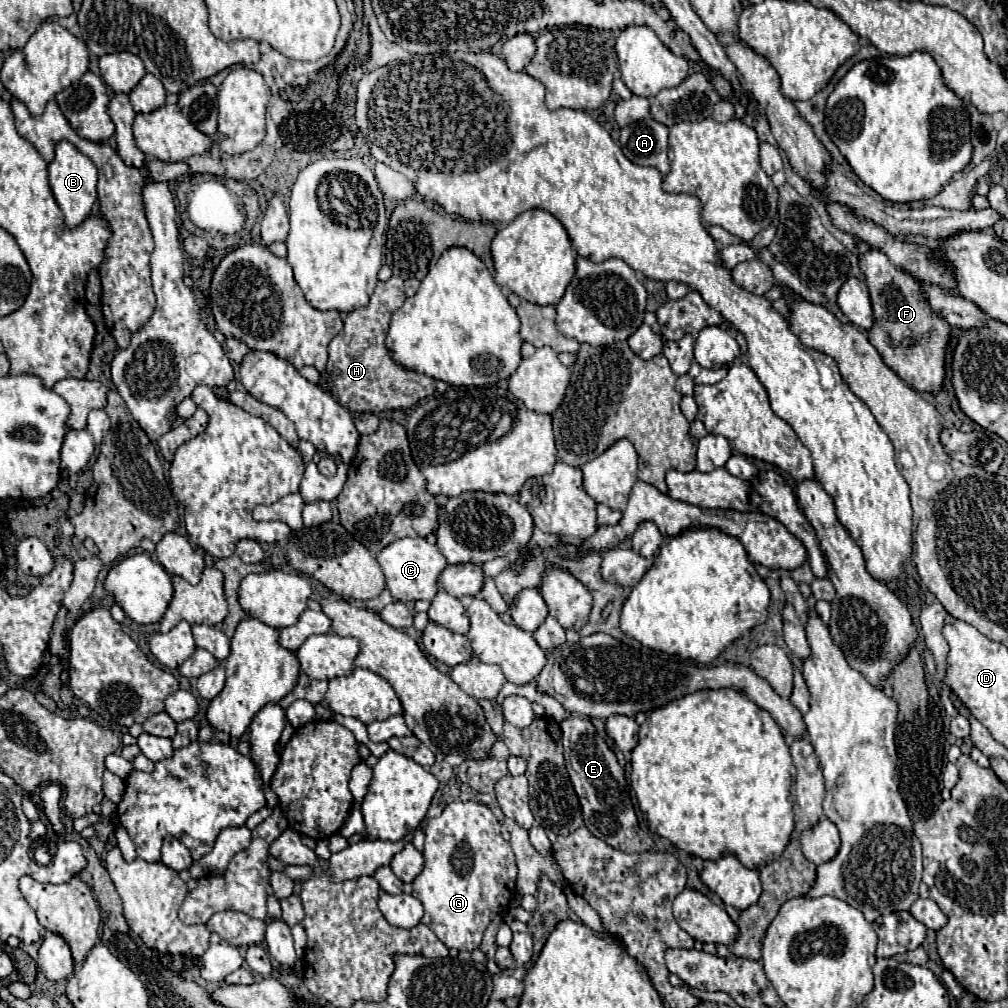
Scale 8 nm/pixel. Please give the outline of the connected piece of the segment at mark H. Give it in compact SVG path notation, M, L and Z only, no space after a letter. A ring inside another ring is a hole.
M391 276L387 282L379 282L371 296L371 302L365 308L349 312L341 334L335 336L329 344L327 374L333 382L329 392L351 412L379 414L383 410L405 410L435 392L435 378L393 362L385 346L391 314L403 306L405 298L405 286L399 276Z

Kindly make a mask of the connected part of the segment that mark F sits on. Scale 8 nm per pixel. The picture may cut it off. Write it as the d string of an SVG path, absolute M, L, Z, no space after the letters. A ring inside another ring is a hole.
M869 250L859 258L873 306L873 328L867 338L881 354L883 362L913 390L935 394L945 380L945 354L951 340L949 322L935 314L923 294L921 282L895 268L879 250Z

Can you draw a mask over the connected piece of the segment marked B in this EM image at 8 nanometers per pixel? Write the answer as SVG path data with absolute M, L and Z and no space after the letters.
M61 140L55 148L55 158L49 164L49 184L55 200L65 216L65 228L77 228L93 210L97 200L97 168L91 158L83 156L71 142Z

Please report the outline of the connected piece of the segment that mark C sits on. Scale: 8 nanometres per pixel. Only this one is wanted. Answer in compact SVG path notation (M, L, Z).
M399 538L377 554L377 562L385 574L385 582L391 590L391 596L399 602L433 600L439 590L439 572L443 572L443 568L447 566L447 560L437 550L437 546L429 544L425 538Z

